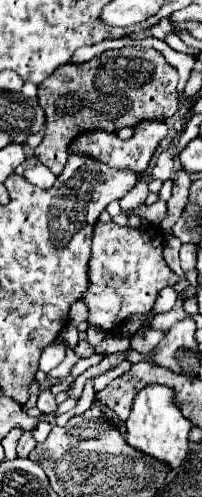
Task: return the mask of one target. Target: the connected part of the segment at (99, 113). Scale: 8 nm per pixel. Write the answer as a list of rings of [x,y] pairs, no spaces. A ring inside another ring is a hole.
[[[131,46],[121,50],[107,50],[101,56],[95,56],[93,60],[85,64],[67,64],[55,70],[51,78],[43,80],[39,84],[39,106],[47,114],[47,130],[43,136],[43,142],[35,148],[35,158],[49,166],[53,174],[61,174],[67,150],[73,138],[77,138],[83,132],[89,130],[105,130],[105,132],[117,132],[123,126],[135,126],[143,120],[167,120],[177,112],[177,82],[179,74],[177,70],[165,60],[165,56],[159,50],[143,48],[143,46]]]

